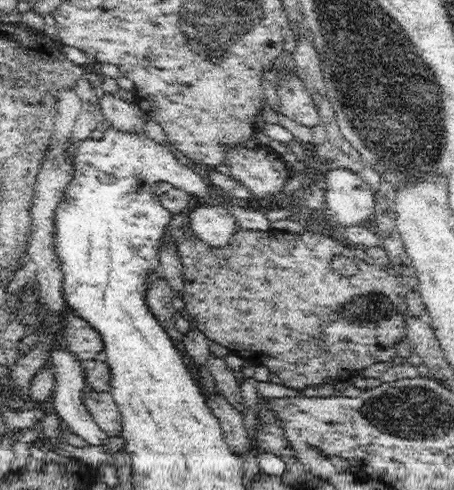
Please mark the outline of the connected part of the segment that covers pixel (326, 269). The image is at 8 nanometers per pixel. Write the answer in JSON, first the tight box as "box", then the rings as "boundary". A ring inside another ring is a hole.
{"box":[177,228,407,391],"boundary":[[[238,228],[232,235],[227,245],[223,247],[213,247],[200,240],[194,234],[189,234],[183,238],[182,242],[177,244],[177,253],[183,264],[184,290],[181,293],[185,302],[185,310],[189,313],[200,329],[211,341],[221,344],[232,353],[246,360],[249,364],[266,366],[268,370],[278,375],[281,385],[296,391],[304,391],[311,386],[318,386],[330,382],[330,380],[342,381],[354,377],[360,370],[376,364],[376,362],[392,362],[397,354],[397,344],[403,339],[406,340],[406,316],[407,304],[406,295],[402,292],[398,277],[390,275],[378,264],[368,264],[356,257],[355,247],[349,245],[340,245],[331,237],[314,233],[313,231],[304,231],[303,233],[292,233],[269,228],[266,232],[258,230],[245,231]],[[342,254],[351,258],[358,266],[357,274],[353,276],[343,276],[332,269],[330,261],[333,256]]]}

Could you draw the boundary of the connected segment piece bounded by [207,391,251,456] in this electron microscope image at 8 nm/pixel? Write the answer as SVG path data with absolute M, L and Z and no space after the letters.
M219 391L218 394L211 396L207 404L218 418L224 439L235 455L240 456L247 451L251 451L251 441L243 424L243 415L240 415L238 410L232 408L228 400L220 395Z

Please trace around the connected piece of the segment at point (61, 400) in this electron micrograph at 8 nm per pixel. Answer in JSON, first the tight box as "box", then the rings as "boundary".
{"box":[45,344,110,446],"boundary":[[[61,344],[50,352],[50,358],[46,360],[45,366],[50,367],[54,371],[54,377],[56,377],[55,391],[50,399],[52,402],[51,411],[59,416],[61,422],[69,431],[81,437],[89,445],[106,446],[110,436],[92,419],[92,416],[84,407],[84,403],[82,403],[86,375],[79,361],[72,352],[63,350]]]}

